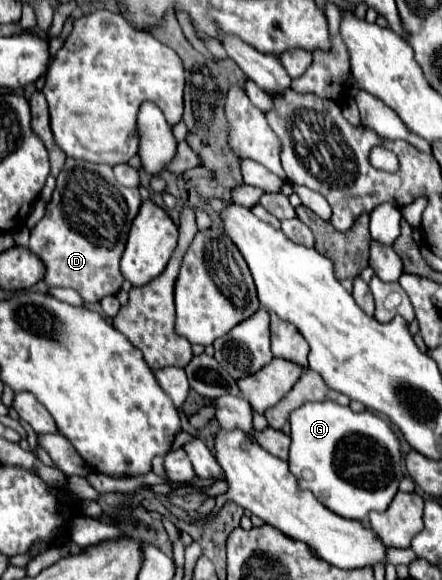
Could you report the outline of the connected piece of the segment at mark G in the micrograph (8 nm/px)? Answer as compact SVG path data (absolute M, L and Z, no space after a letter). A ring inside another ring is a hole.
M334 401L320 403L304 403L294 409L288 417L290 423L290 473L298 479L300 489L310 489L318 501L322 501L334 513L342 513L342 517L364 521L370 511L384 511L394 499L398 485L404 477L404 457L400 453L400 441L394 431L386 425L384 419L376 417L370 411L352 413L350 407L338 405Z

